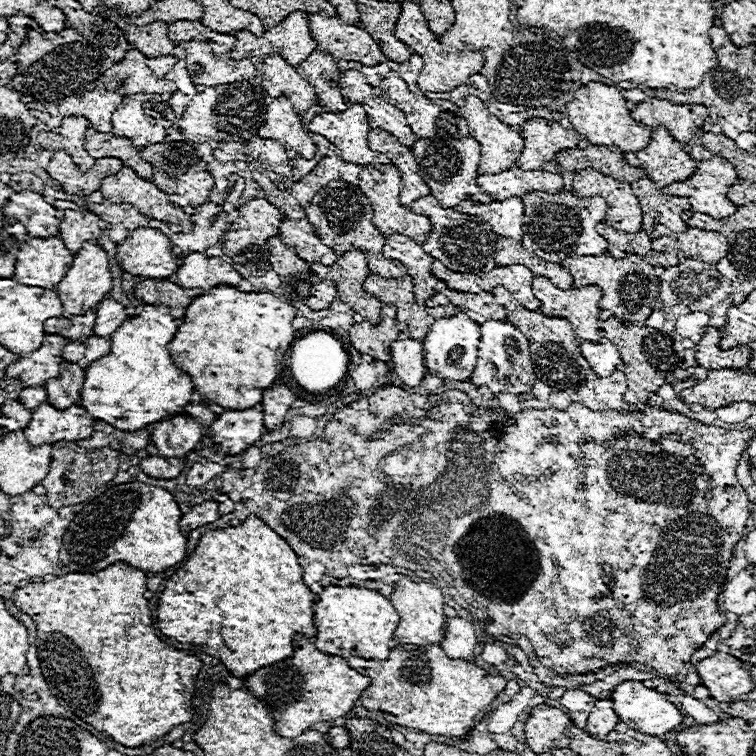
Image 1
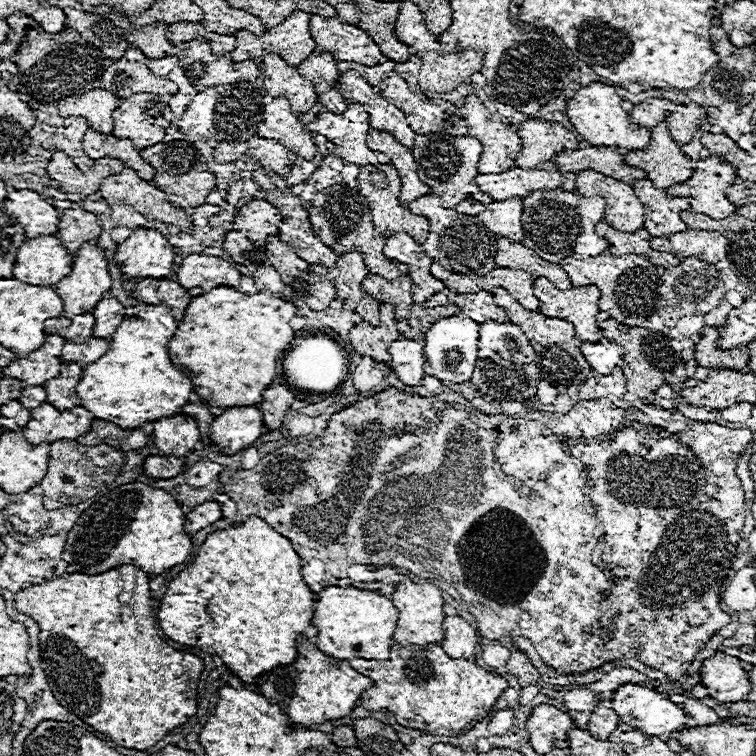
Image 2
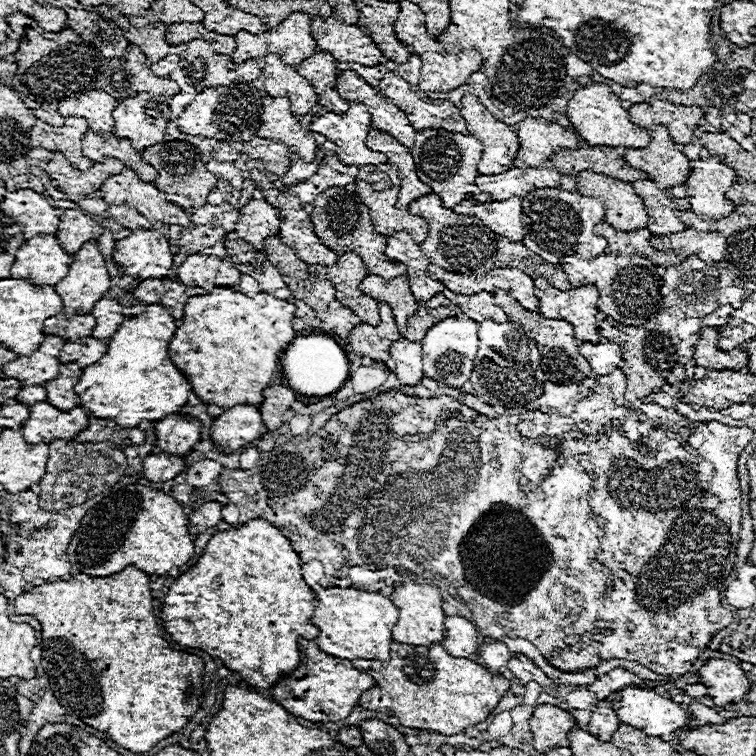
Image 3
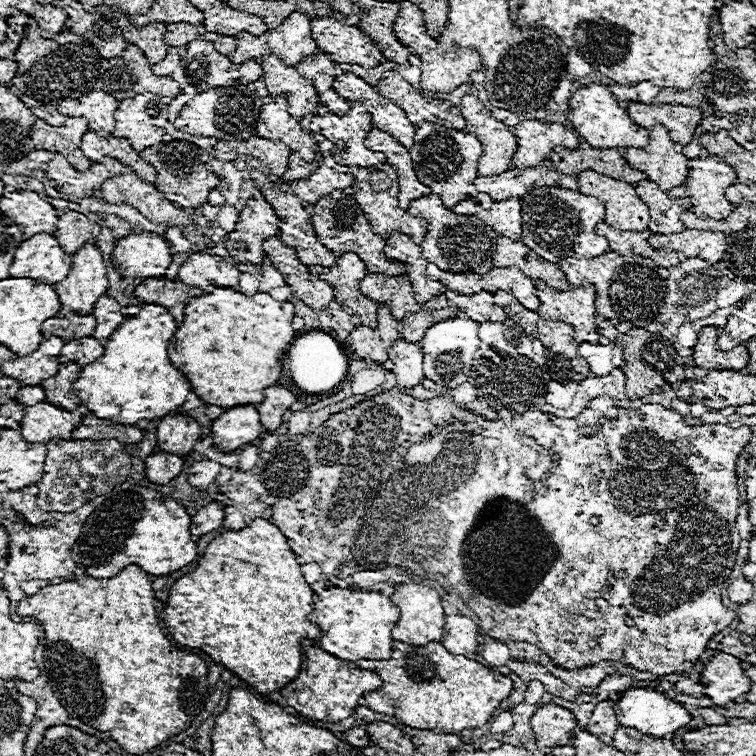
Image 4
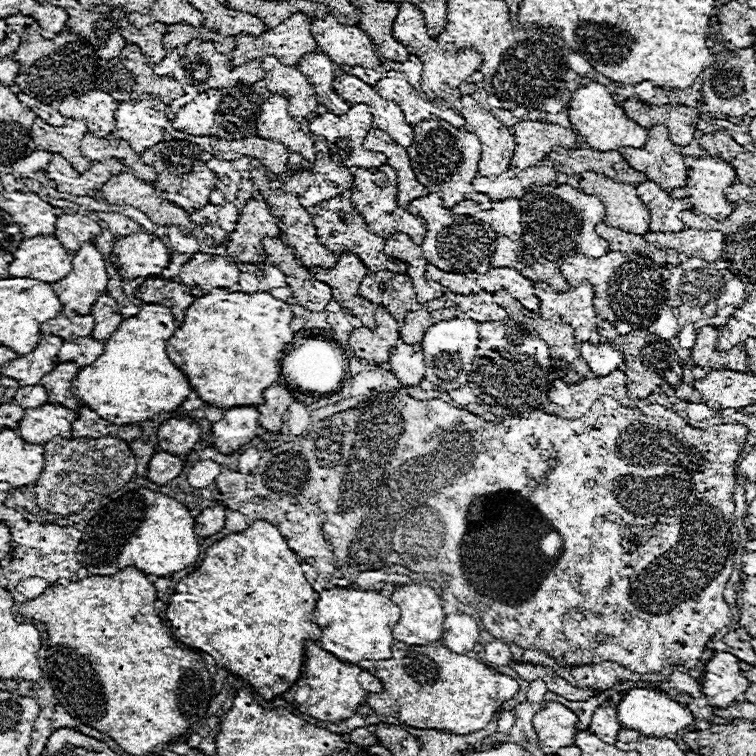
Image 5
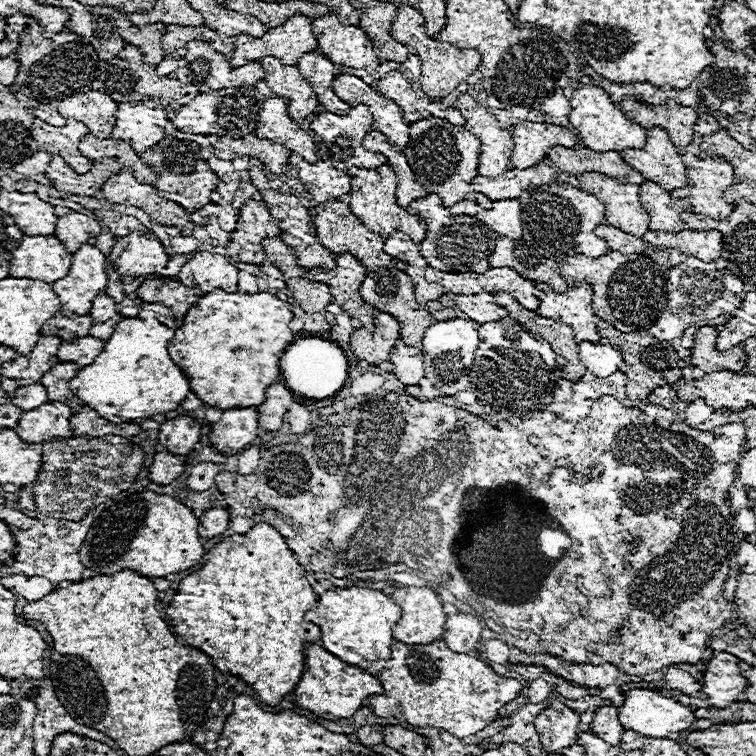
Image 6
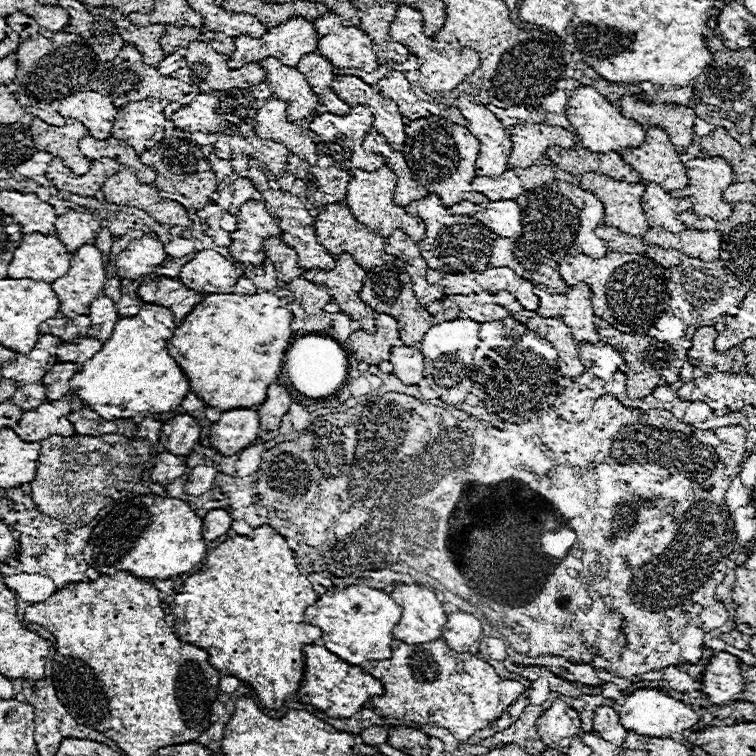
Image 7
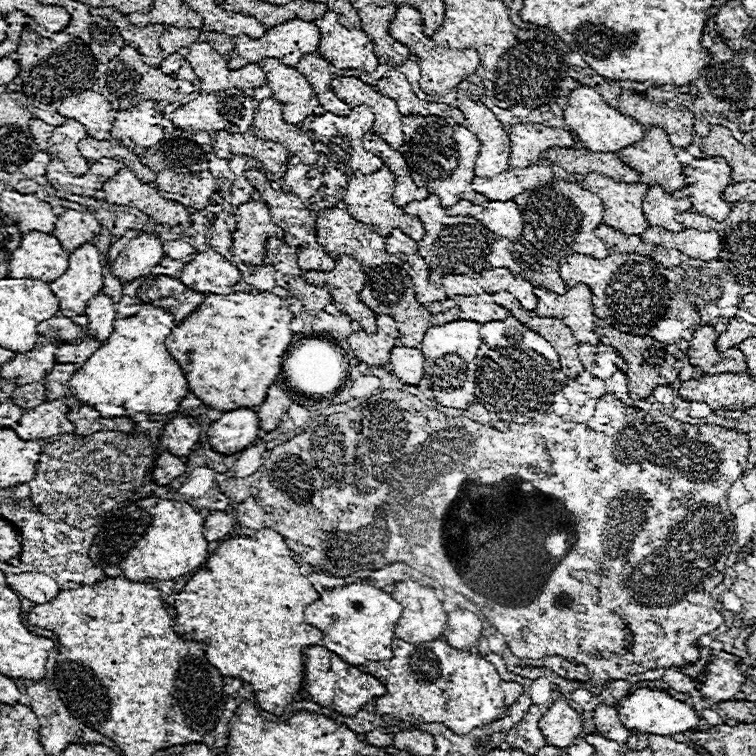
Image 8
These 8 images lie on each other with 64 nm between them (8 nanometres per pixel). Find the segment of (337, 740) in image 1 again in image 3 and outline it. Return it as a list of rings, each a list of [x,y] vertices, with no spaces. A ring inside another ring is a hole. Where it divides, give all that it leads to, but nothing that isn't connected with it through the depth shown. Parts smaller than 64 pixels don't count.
[[[348,726],[348,728],[340,730],[338,736],[336,736],[336,740],[342,742],[342,744],[346,744],[346,746],[362,746],[362,744],[364,744],[362,732],[360,732],[360,728],[356,728],[356,726]]]

